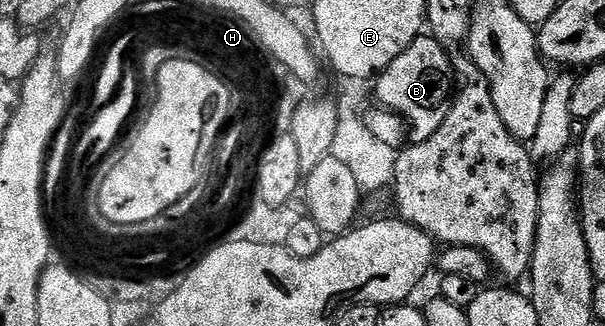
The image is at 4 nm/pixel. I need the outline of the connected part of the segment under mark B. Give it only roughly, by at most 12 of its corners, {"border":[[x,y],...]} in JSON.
{"border":[[417,37],[376,77],[382,109],[418,144],[447,118],[455,69]]}

